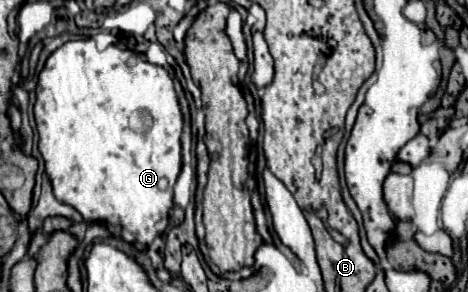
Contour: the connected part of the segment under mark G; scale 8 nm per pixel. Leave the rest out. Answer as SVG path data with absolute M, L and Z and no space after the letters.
M92 38L86 40L72 40L66 42L64 46L60 46L56 52L50 54L50 58L46 60L44 70L40 72L38 78L38 86L36 86L36 104L34 104L34 116L36 116L36 126L38 126L38 134L40 134L40 144L38 150L44 156L46 162L46 174L50 178L54 196L76 208L84 220L104 220L106 224L120 224L124 230L132 232L138 238L148 238L154 240L158 234L158 222L168 218L170 210L172 210L172 188L174 182L180 174L180 166L182 166L182 148L180 148L180 134L182 134L182 112L180 112L180 104L178 104L178 96L174 90L174 82L168 76L168 72L162 66L150 64L144 56L134 54L132 50L124 48L124 46L108 46L106 50L98 50L96 42Z

